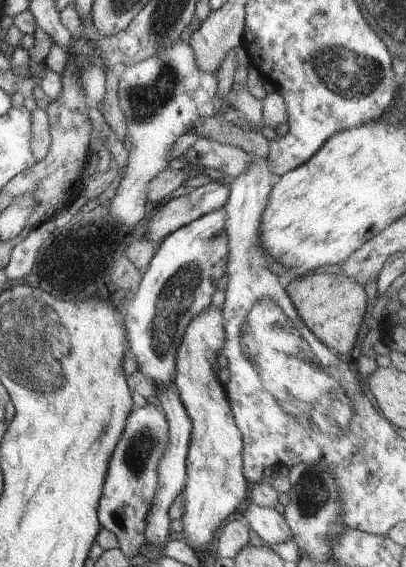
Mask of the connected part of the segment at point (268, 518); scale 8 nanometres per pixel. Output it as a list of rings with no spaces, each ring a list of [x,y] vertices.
[[[252,503],[243,514],[244,520],[266,545],[273,545],[292,538],[283,515],[274,508],[261,507]]]

